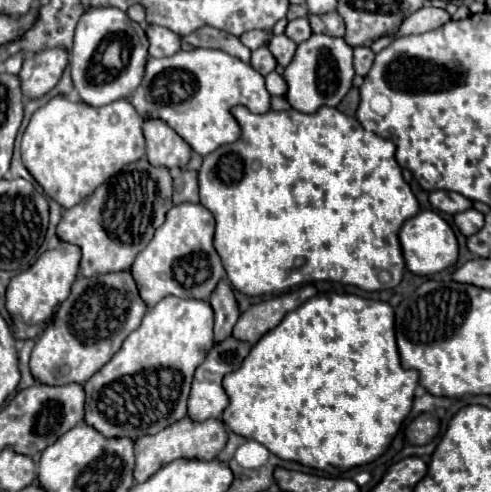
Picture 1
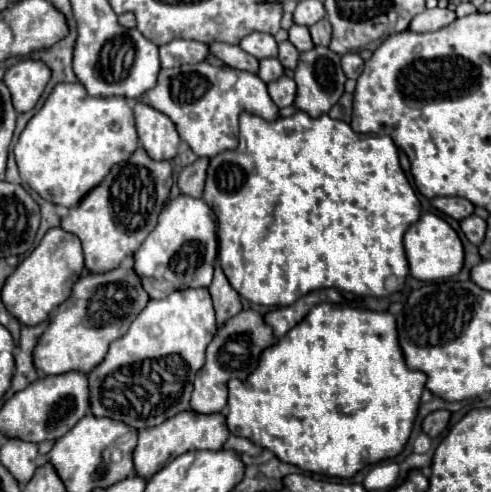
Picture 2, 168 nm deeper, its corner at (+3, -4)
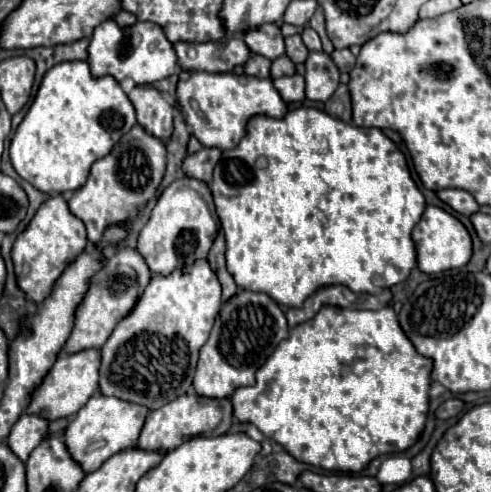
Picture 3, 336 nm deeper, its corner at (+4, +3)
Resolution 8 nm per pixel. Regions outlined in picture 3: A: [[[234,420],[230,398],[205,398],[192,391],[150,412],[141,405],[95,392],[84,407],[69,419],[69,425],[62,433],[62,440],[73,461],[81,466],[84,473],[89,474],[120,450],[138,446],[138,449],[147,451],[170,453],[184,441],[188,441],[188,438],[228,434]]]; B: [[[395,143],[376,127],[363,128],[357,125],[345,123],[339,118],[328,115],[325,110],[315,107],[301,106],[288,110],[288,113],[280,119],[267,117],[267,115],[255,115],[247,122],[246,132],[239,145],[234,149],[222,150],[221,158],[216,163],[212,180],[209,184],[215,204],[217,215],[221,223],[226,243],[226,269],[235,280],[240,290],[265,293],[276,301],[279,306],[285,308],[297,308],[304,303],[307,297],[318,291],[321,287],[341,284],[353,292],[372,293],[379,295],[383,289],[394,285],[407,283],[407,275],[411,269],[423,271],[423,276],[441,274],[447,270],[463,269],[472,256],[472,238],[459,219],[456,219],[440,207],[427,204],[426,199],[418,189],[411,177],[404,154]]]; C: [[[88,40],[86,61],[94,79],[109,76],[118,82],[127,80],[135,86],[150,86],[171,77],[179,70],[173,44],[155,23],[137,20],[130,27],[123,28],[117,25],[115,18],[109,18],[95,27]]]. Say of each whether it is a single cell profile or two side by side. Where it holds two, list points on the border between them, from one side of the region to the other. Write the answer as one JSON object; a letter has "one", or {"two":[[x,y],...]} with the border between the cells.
{"A":{"two":[[150,412],[145,417],[138,434],[137,445]]},"B":{"two":[[427,204],[411,231],[411,239],[415,251],[415,268]]},"C":"one"}

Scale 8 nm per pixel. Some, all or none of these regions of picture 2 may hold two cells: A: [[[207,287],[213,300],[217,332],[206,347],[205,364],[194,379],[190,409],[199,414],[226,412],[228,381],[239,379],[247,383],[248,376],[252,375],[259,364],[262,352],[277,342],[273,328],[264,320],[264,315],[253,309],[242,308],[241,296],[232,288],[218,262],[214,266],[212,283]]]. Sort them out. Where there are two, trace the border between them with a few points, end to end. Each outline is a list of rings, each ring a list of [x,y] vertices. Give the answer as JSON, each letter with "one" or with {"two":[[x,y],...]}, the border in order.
{"A":{"two":[[242,309],[229,318],[217,327]]}}

